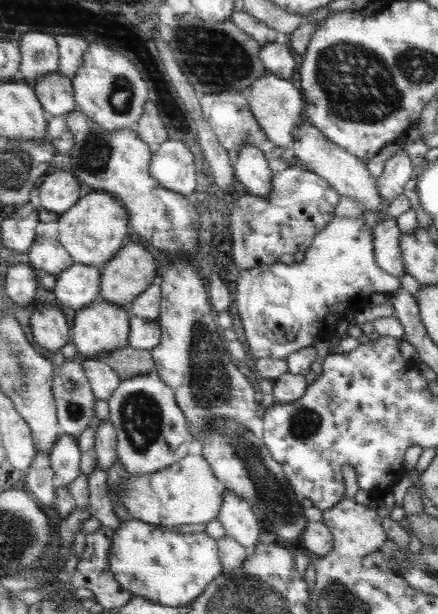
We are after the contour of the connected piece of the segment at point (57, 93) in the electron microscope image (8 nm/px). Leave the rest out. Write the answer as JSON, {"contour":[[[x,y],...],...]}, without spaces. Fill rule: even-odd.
{"contour":[[[60,72],[37,79],[33,87],[49,114],[66,116],[79,109],[72,81]]]}

